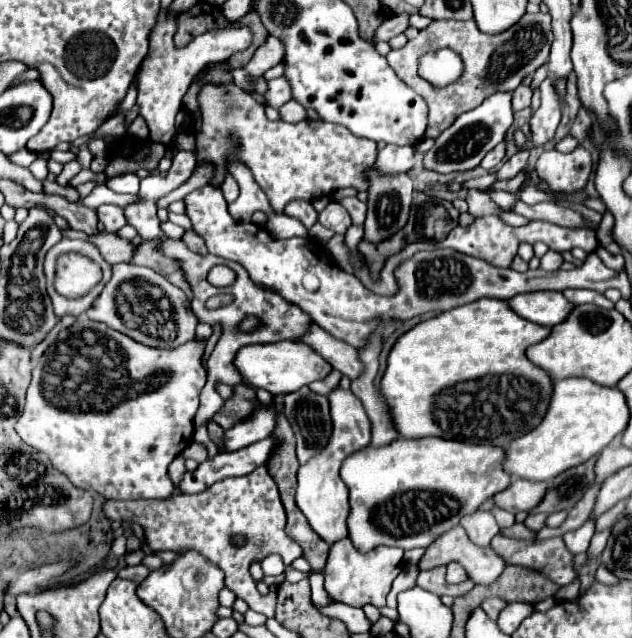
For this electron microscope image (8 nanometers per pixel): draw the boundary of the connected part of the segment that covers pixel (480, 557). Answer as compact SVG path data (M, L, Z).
M460 525L438 537L438 541L430 543L418 567L434 569L452 561L460 563L470 573L473 583L478 585L490 585L506 567L504 559L496 555L492 547L474 545Z

